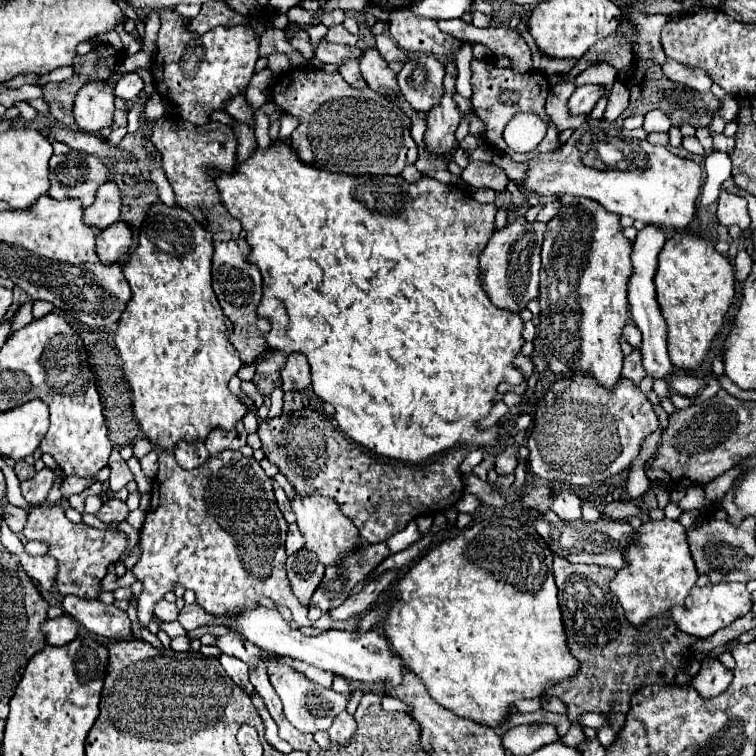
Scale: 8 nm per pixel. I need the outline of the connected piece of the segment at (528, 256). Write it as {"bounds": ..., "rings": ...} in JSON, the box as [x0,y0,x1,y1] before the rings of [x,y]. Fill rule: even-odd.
{"bounds":[479,215,545,311],"rings":[[[523,215],[513,217],[501,231],[495,231],[479,257],[483,289],[491,303],[505,311],[521,311],[531,299],[539,295],[539,267],[541,243],[545,223],[527,223]]]}

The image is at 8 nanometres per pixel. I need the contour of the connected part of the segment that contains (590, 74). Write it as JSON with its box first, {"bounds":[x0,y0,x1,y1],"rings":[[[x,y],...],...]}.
{"bounds":[575,63,617,93],"rings":[[[599,63],[599,65],[593,65],[593,67],[589,67],[587,71],[583,71],[583,73],[577,77],[575,85],[599,83],[599,85],[605,85],[605,87],[607,87],[607,93],[609,93],[615,79],[617,79],[617,71],[615,71],[613,67],[607,67],[607,63]]]}

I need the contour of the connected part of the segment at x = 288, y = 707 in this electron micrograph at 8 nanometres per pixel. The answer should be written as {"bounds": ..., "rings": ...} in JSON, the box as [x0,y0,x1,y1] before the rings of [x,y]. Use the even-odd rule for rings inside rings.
{"bounds":[267,657,353,733],"rings":[[[277,657],[267,659],[267,673],[269,673],[269,681],[275,689],[275,693],[279,695],[281,703],[283,703],[283,713],[287,717],[287,721],[297,727],[303,733],[315,733],[315,731],[327,731],[333,723],[333,719],[347,707],[347,703],[351,701],[353,693],[349,695],[341,695],[335,693],[331,689],[321,687],[315,681],[309,681],[301,671],[283,665],[277,661]]]}

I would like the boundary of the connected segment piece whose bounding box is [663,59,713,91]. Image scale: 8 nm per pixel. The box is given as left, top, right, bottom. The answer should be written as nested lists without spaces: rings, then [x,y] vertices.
[[[667,59],[663,63],[663,73],[667,75],[667,79],[675,81],[675,83],[683,83],[695,91],[709,91],[711,89],[711,77],[705,75],[701,69],[695,69],[691,65],[683,65],[675,59]]]

